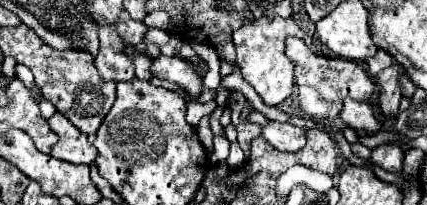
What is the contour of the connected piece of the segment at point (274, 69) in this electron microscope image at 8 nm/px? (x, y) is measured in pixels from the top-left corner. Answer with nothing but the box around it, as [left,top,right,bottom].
[233,16,307,106]

